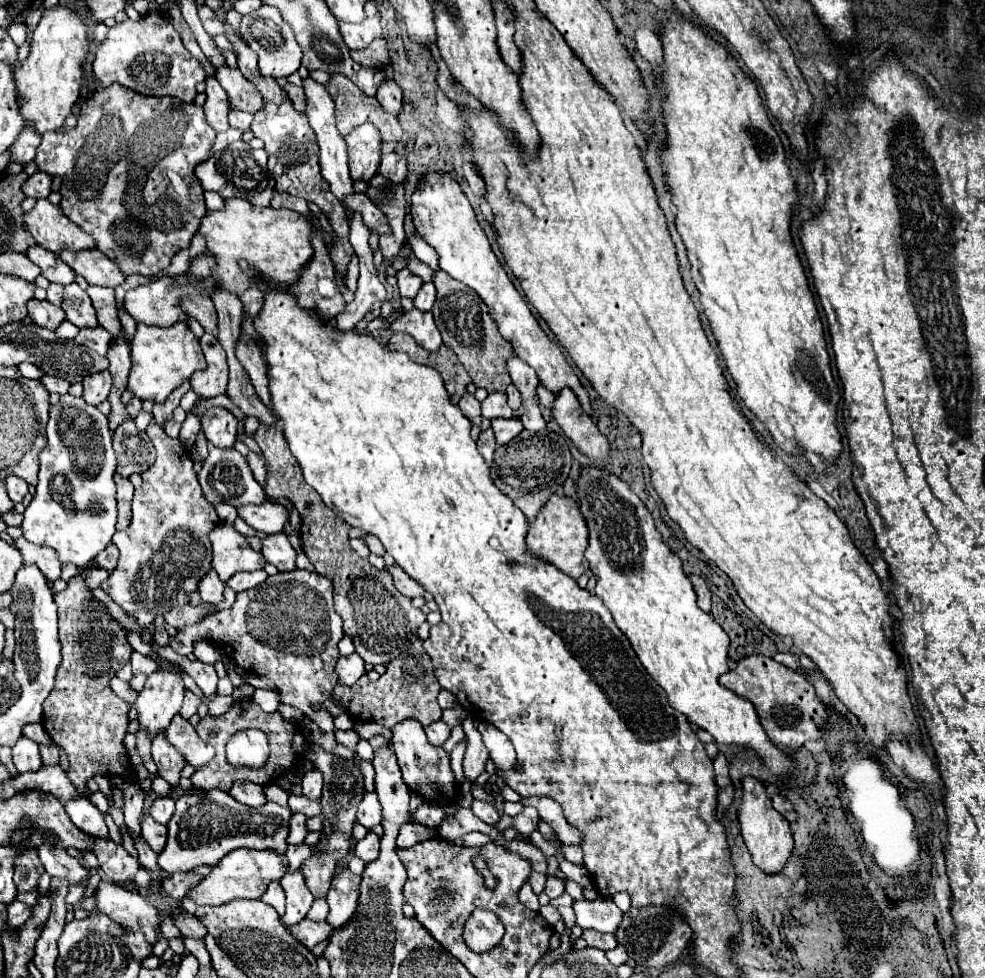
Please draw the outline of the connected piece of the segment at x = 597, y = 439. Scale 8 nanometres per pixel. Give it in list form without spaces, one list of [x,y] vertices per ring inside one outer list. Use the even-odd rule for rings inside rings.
[[[561,390],[553,404],[553,418],[563,428],[565,436],[585,454],[591,466],[609,466],[609,442],[597,430],[595,422],[583,412],[577,396],[571,390]]]

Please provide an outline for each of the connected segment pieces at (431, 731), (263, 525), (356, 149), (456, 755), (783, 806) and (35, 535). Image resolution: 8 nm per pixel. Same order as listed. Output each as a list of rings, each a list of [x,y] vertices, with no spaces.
[[[437,720],[437,722],[433,722],[431,726],[427,726],[425,732],[427,732],[427,738],[429,738],[429,742],[431,742],[433,746],[443,746],[445,740],[449,738],[449,734],[451,734],[451,728],[449,728],[445,722]]]
[[[265,500],[261,506],[239,506],[237,512],[239,518],[243,518],[251,528],[265,534],[283,532],[287,522],[287,510],[269,500]]]
[[[365,122],[351,130],[345,136],[345,142],[349,146],[349,168],[353,180],[369,182],[377,170],[381,160],[381,134],[371,122]]]
[[[465,740],[459,742],[453,752],[451,752],[451,768],[453,768],[453,774],[455,774],[455,784],[461,786],[465,776],[463,776],[463,770],[461,770],[461,760],[463,760],[463,754],[465,754]]]
[[[775,794],[775,796],[773,796],[773,808],[775,808],[777,812],[781,812],[789,822],[795,822],[795,820],[797,820],[797,816],[795,816],[795,812],[793,812],[793,806],[791,806],[791,802],[789,802],[785,796]]]
[[[71,394],[49,410],[47,448],[41,452],[39,482],[33,502],[23,512],[23,536],[41,546],[49,546],[59,554],[61,564],[85,568],[95,562],[99,552],[107,548],[115,534],[117,502],[115,502],[115,468],[117,456],[111,446],[111,430],[107,416],[97,406]]]

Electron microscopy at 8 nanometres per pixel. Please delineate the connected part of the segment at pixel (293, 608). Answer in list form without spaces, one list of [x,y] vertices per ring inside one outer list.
[[[293,570],[293,572],[279,572],[275,576],[269,576],[261,586],[247,590],[249,604],[247,608],[229,608],[229,610],[219,610],[217,614],[207,616],[199,624],[187,626],[185,630],[179,630],[175,638],[171,638],[171,648],[183,656],[193,652],[193,642],[195,640],[209,640],[217,644],[219,648],[225,650],[229,658],[235,660],[235,664],[243,666],[251,674],[267,676],[273,680],[275,688],[281,694],[283,704],[295,706],[303,712],[309,712],[311,702],[325,702],[331,698],[333,688],[337,684],[337,674],[335,674],[335,662],[339,660],[339,650],[337,642],[343,638],[343,628],[341,628],[341,618],[333,608],[333,584],[329,578],[317,574],[317,572],[307,572],[307,570]]]

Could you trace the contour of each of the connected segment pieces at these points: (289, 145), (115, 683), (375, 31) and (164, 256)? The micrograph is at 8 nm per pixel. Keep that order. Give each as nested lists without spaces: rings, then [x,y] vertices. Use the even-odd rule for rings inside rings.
[[[227,28],[227,38],[239,50],[239,70],[243,72],[243,76],[247,80],[251,80],[255,84],[255,88],[263,94],[263,100],[265,100],[263,108],[255,114],[255,120],[251,124],[251,132],[265,142],[265,152],[269,154],[269,172],[273,174],[273,178],[277,182],[275,190],[279,190],[283,194],[305,198],[307,202],[317,204],[327,214],[329,224],[333,226],[333,232],[335,232],[335,238],[331,238],[331,260],[333,260],[335,270],[345,280],[345,270],[347,270],[347,264],[353,256],[353,250],[351,250],[351,244],[347,238],[347,234],[349,234],[347,214],[345,214],[345,208],[341,206],[341,202],[329,192],[329,186],[321,176],[319,152],[317,152],[319,146],[315,142],[315,132],[311,130],[307,116],[293,110],[291,100],[287,98],[287,92],[277,84],[277,80],[259,74],[257,54],[251,48],[247,48],[247,44],[243,44],[229,28]]]
[[[113,676],[113,678],[111,678],[111,690],[113,690],[119,698],[127,700],[129,704],[135,704],[135,696],[137,696],[137,694],[129,688],[129,684],[127,684],[127,682],[119,680],[117,676]]]
[[[367,2],[365,12],[367,12],[367,18],[361,24],[345,24],[345,22],[339,24],[341,34],[345,38],[345,44],[351,50],[365,50],[373,40],[383,36],[381,24],[379,24],[381,14],[379,14],[377,6],[373,2]]]
[[[117,84],[99,88],[81,104],[77,126],[71,132],[63,136],[43,134],[41,138],[33,162],[39,170],[61,176],[61,210],[69,220],[93,236],[97,248],[113,260],[125,276],[155,276],[171,264],[171,258],[179,250],[189,248],[189,242],[199,228],[199,220],[207,212],[203,188],[193,170],[209,158],[215,142],[215,130],[207,124],[203,106],[185,104],[175,98],[135,94]]]

